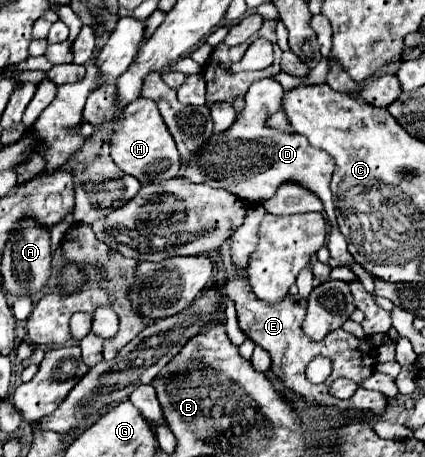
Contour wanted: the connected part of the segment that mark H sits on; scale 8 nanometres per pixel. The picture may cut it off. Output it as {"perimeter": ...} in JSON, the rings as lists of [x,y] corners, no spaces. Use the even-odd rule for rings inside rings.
{"perimeter":[[[145,97],[137,99],[135,103],[129,103],[123,109],[123,119],[119,119],[119,131],[115,131],[115,135],[111,135],[109,143],[111,143],[113,161],[127,175],[133,175],[133,177],[157,173],[159,167],[163,167],[165,171],[169,169],[169,173],[171,173],[175,167],[179,167],[179,161],[181,161],[175,141],[173,141],[171,133],[167,131],[167,125],[157,109],[157,103],[151,99],[145,99]]]}

